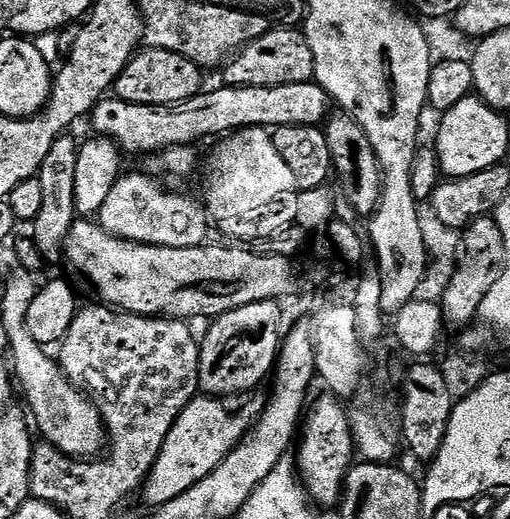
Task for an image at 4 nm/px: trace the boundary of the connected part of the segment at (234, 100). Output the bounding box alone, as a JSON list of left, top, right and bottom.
[90,81,330,153]

